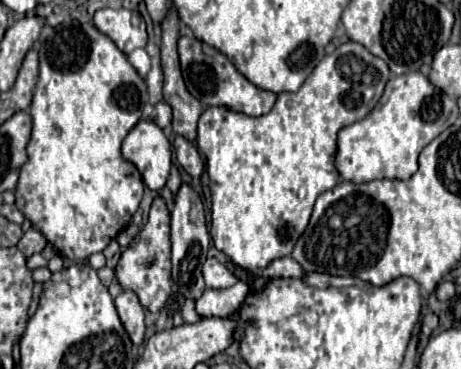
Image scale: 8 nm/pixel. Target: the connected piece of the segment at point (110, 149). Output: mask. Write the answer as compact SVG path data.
M66 16L62 20L62 24L58 24L56 28L50 28L50 30L52 32L48 32L48 34L44 32L44 36L40 40L40 66L42 66L40 70L42 70L42 78L38 78L38 84L34 88L34 100L32 100L32 106L30 106L30 114L32 114L32 122L34 122L32 138L28 142L28 148L26 148L30 160L20 170L20 180L18 180L18 186L16 186L16 206L24 212L24 216L28 216L32 226L36 230L40 230L48 238L48 242L54 244L60 250L62 256L82 260L86 256L102 252L118 236L118 232L124 230L130 224L130 218L134 216L134 212L140 206L144 184L140 180L138 170L130 162L126 162L122 158L120 144L126 138L126 134L142 120L142 106L144 106L146 96L148 96L148 86L146 86L146 80L128 62L126 54L122 50L118 50L116 44L106 34L96 30L96 26L92 22L80 22L76 18L68 18Z

